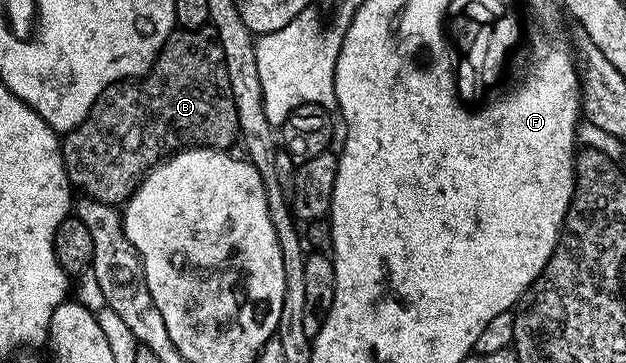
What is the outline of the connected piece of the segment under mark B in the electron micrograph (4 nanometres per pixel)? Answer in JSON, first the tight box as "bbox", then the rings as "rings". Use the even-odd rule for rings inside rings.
{"bbox":[61,28,239,206],"rings":[[[190,28],[174,30],[165,39],[161,53],[145,75],[119,84],[108,84],[91,106],[89,117],[78,128],[64,133],[61,157],[65,159],[69,183],[74,189],[82,188],[88,199],[121,206],[133,195],[145,173],[174,152],[187,148],[229,150],[236,140],[239,140],[237,107],[231,94],[221,43],[212,31]]]}

